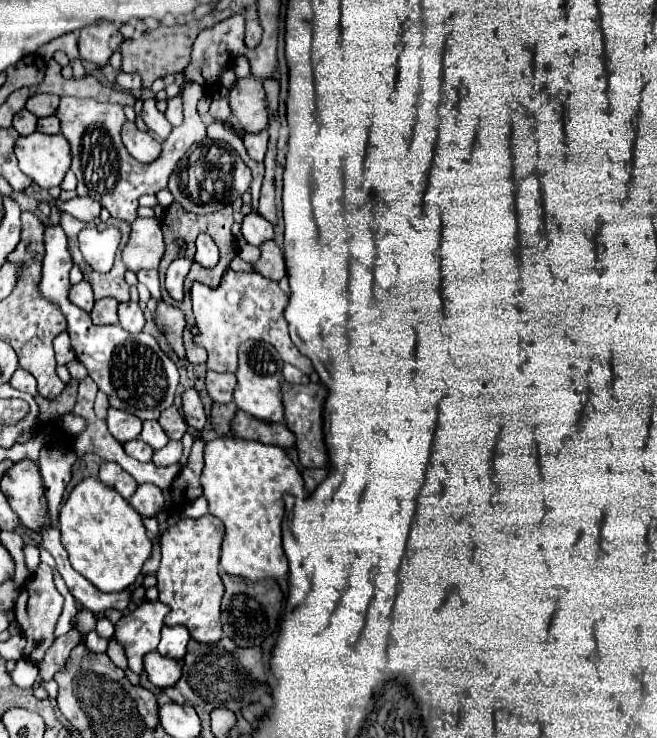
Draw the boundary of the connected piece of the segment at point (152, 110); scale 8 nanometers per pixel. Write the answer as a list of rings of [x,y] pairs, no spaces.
[[[147,99],[145,103],[143,103],[143,113],[141,113],[141,117],[143,117],[143,121],[145,121],[145,125],[149,127],[149,131],[153,131],[155,135],[157,135],[157,139],[161,139],[161,141],[165,141],[167,137],[169,137],[169,133],[171,133],[171,123],[167,121],[167,117],[155,107],[155,99]]]

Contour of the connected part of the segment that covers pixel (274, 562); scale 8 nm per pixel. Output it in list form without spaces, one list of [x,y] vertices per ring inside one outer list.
[[[217,437],[205,445],[205,467],[201,475],[203,495],[209,501],[209,513],[225,523],[225,539],[221,545],[221,569],[235,577],[257,579],[281,579],[287,577],[287,557],[282,546],[282,521],[285,515],[283,495],[303,495],[303,477],[289,455],[277,445],[265,445],[259,441],[245,441],[237,437]]]

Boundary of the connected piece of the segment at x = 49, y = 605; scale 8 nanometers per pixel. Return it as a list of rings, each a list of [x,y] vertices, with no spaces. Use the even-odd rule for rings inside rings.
[[[41,563],[39,569],[23,583],[19,599],[15,603],[15,619],[17,619],[17,625],[19,625],[21,633],[23,633],[23,637],[27,639],[25,657],[31,663],[39,665],[43,661],[45,651],[51,647],[51,643],[55,639],[53,637],[53,629],[55,629],[55,623],[57,623],[61,611],[63,611],[63,595],[55,587],[51,567],[45,565],[45,563]]]

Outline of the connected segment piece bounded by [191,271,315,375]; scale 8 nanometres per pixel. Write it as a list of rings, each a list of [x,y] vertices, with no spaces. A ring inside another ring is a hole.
[[[227,271],[217,289],[211,289],[201,283],[193,283],[191,301],[193,301],[197,327],[201,331],[199,335],[193,337],[193,341],[207,347],[207,353],[209,353],[207,367],[211,367],[211,371],[235,373],[237,371],[237,347],[249,339],[273,343],[281,359],[285,363],[295,365],[305,375],[311,375],[315,371],[311,361],[299,353],[299,349],[293,345],[289,337],[287,321],[283,317],[283,311],[289,299],[275,281],[265,279],[263,275],[255,275],[255,273]]]

